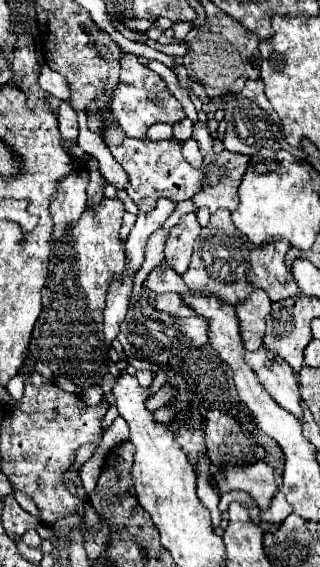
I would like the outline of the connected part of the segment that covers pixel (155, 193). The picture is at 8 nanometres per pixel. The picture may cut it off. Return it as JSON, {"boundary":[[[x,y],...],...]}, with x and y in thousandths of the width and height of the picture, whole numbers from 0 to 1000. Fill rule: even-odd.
{"boundary":[[[338,224],[325,231],[325,249],[344,270],[356,273],[356,280],[400,305],[406,326],[394,340],[406,344],[406,351],[431,362],[444,376],[475,372],[494,351],[506,347],[544,347],[544,354],[556,358],[575,351],[600,351],[631,333],[638,305],[625,298],[606,298],[594,287],[581,287],[581,280],[563,270],[563,256],[544,245],[475,252],[463,249],[463,242],[413,245],[413,242],[394,242],[375,224]]]}

